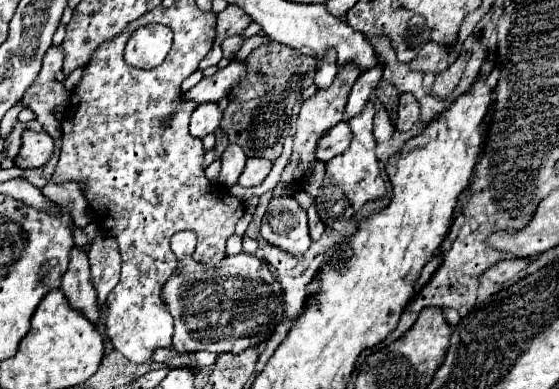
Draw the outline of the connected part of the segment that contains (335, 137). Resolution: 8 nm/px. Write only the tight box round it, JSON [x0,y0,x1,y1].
[314,121,352,163]

